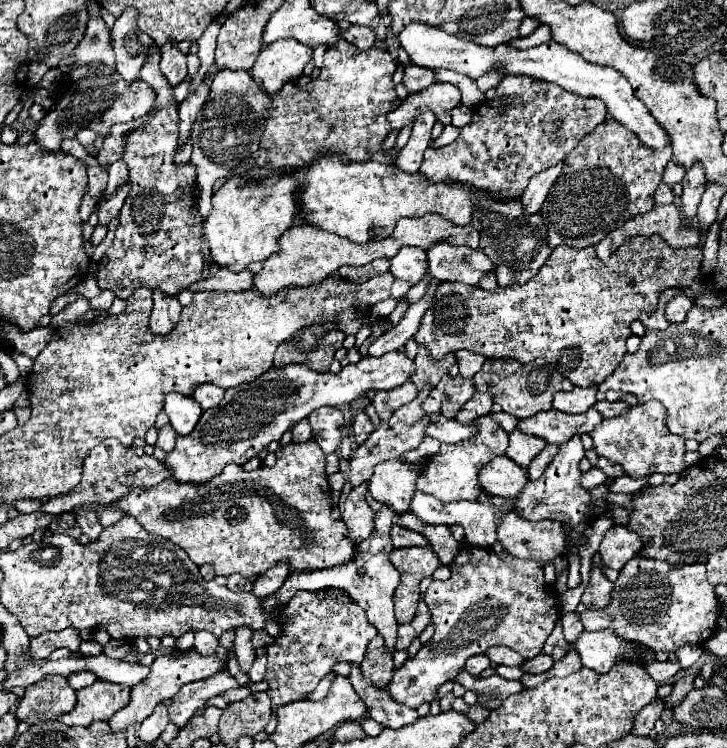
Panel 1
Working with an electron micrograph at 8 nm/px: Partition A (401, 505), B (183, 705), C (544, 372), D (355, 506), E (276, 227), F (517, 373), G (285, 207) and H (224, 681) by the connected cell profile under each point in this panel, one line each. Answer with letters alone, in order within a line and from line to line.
A
B H
C F
D
E G

